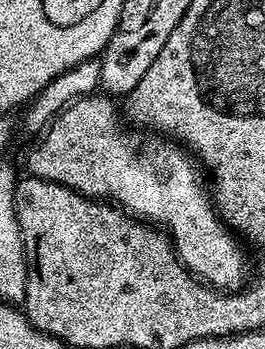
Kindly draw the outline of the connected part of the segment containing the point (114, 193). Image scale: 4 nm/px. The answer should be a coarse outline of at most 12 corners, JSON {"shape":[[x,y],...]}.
{"shape":[[107,95],[73,102],[27,157],[33,178],[166,231],[200,281],[238,290],[240,238],[200,166],[139,149]]}

